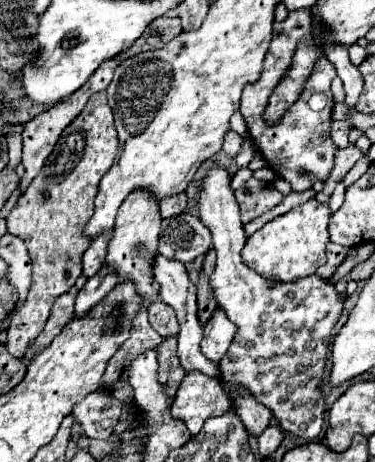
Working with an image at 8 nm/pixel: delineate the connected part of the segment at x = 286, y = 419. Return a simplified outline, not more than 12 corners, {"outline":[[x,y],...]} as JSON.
{"outline":[[210,163],[210,285],[238,333],[222,381],[284,431],[322,429],[318,385],[342,313],[316,275],[270,289],[244,265],[230,175]]}

